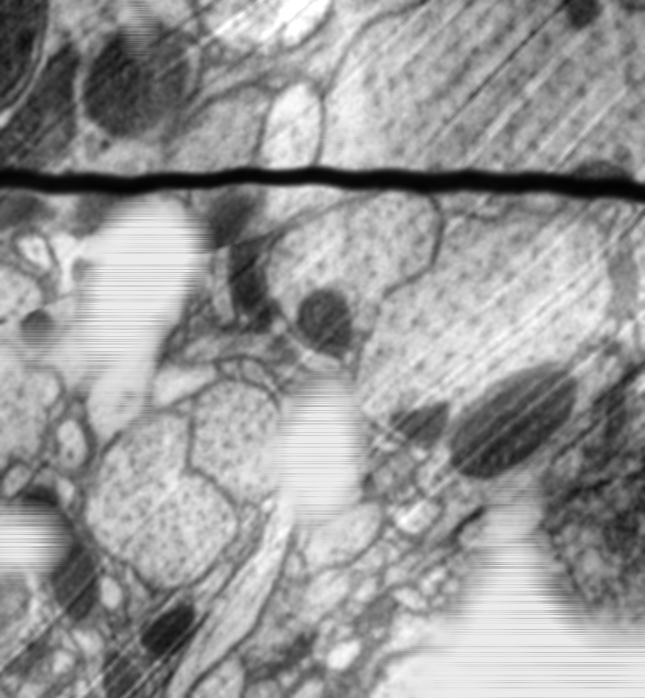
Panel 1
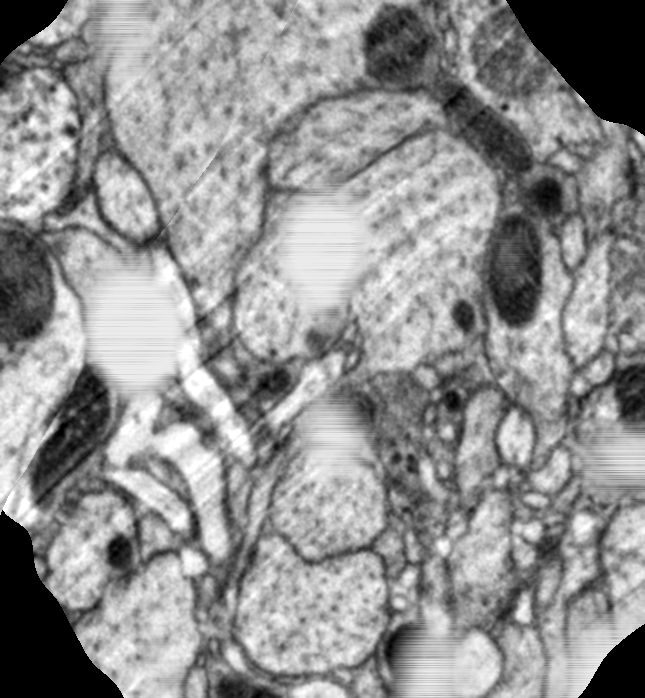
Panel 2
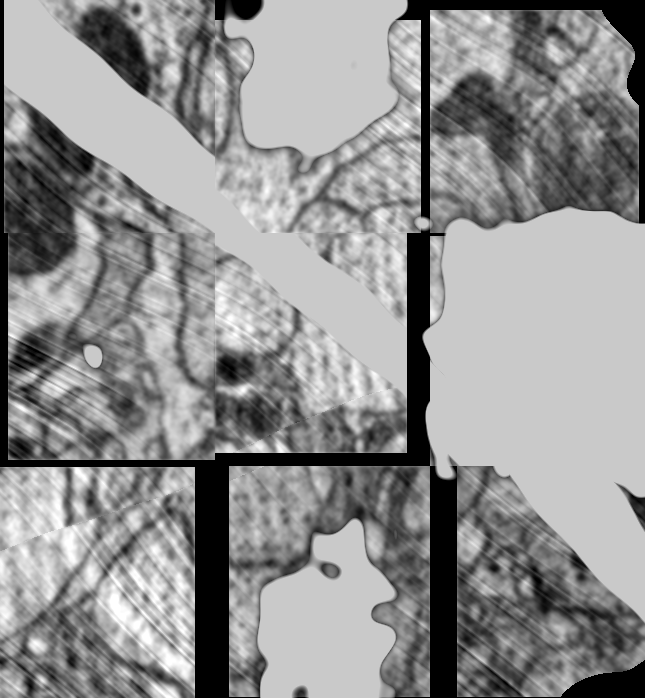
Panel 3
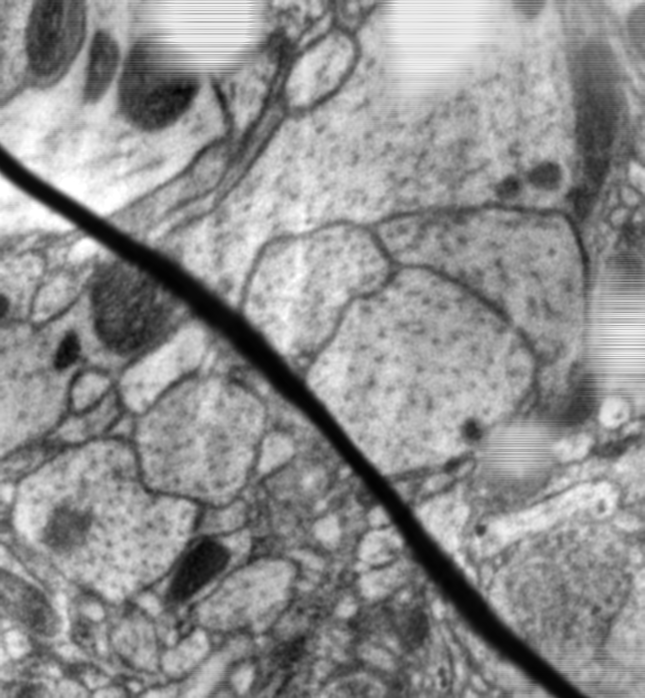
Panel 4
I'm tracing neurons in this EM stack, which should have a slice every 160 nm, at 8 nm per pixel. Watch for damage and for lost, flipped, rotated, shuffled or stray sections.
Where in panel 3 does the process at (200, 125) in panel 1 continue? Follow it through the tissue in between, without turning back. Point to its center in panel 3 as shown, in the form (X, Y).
(125, 250)

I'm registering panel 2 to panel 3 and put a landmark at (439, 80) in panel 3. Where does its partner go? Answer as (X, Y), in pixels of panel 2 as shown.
(346, 35)

